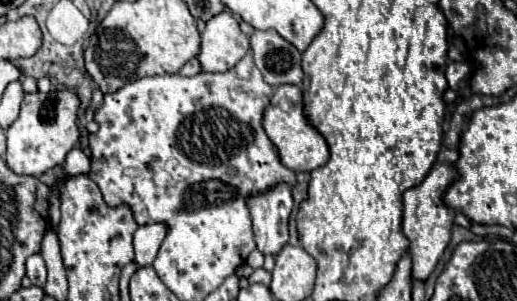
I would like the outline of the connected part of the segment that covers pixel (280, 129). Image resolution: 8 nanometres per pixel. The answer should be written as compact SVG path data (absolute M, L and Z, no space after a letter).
M280 85L274 91L274 97L264 113L264 131L270 137L270 141L278 147L280 161L296 173L314 171L316 167L322 167L330 157L326 139L320 135L320 131L316 131L316 127L310 125L304 113L302 91L296 85Z

